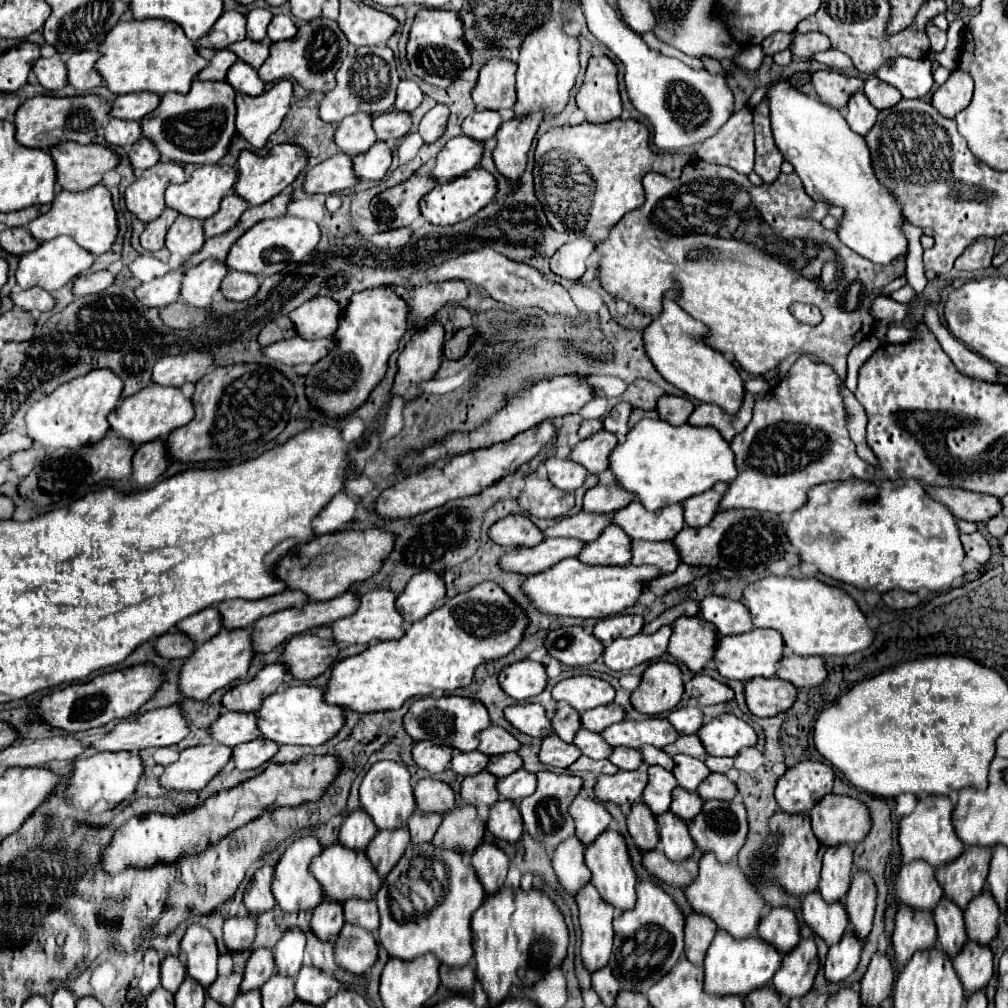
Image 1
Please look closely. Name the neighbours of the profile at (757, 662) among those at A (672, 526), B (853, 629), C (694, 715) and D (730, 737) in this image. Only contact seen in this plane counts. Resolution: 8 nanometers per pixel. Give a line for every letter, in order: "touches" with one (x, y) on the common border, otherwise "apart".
A: apart
B: touches (776, 631)
C: apart
D: apart

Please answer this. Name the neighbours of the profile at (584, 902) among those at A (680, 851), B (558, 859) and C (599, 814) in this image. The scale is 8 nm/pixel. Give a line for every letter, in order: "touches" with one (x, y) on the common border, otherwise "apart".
A: apart
B: touches (581, 887)
C: apart

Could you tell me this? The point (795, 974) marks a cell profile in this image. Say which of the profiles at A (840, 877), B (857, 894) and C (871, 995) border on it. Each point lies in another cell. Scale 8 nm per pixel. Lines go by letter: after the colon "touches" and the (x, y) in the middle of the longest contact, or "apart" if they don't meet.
A: apart
B: apart
C: apart

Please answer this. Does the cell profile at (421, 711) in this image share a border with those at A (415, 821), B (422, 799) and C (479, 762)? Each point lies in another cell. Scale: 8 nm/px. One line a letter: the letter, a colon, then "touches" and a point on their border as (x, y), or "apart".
A: apart
B: apart
C: touches (467, 751)

